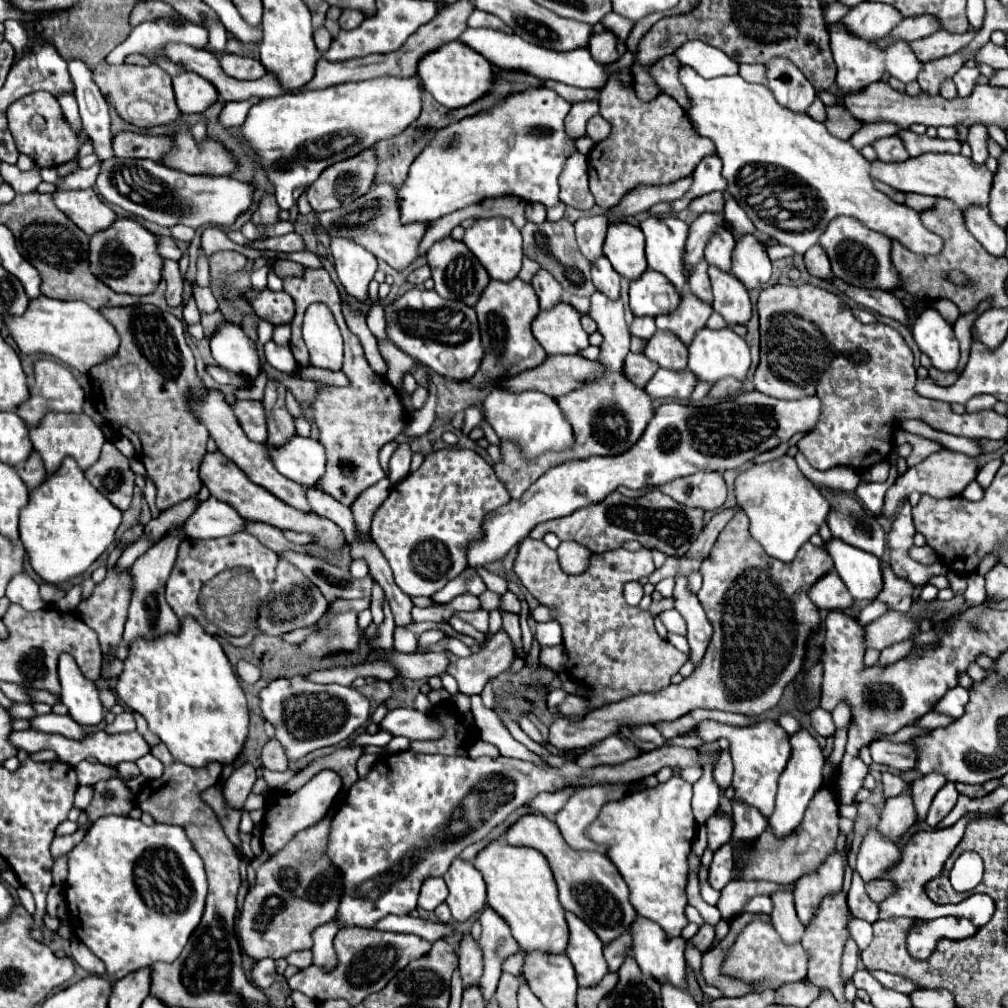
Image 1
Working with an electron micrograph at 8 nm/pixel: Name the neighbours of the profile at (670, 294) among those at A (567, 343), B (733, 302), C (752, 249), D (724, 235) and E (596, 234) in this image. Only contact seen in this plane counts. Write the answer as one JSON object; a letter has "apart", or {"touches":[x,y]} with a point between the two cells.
{"A":"apart","B":"apart","C":"apart","D":"apart","E":"apart"}

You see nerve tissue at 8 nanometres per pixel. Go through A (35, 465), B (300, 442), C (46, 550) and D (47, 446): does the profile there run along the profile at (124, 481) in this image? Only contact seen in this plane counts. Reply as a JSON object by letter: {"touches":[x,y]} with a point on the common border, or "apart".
{"A":"apart","B":"apart","C":{"touches":[100,492]},"D":{"touches":[99,455]}}

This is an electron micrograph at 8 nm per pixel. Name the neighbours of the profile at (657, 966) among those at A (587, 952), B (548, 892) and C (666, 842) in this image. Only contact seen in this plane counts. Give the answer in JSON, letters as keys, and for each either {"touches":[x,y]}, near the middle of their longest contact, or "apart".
{"A":"apart","B":"apart","C":{"touches":[659,926]}}

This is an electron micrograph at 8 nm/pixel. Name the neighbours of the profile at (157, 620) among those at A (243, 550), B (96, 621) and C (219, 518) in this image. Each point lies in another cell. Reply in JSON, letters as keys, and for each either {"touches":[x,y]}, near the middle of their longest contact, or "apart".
{"A":{"touches":[167,580]},"B":{"touches":[129,603]},"C":{"touches":[184,531]}}

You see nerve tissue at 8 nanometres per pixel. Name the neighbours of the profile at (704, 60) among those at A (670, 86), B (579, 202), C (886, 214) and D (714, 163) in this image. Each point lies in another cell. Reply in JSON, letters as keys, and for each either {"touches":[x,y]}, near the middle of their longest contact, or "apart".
{"A":{"touches":[678,59]},"B":"apart","C":{"touches":[707,78]},"D":"apart"}

